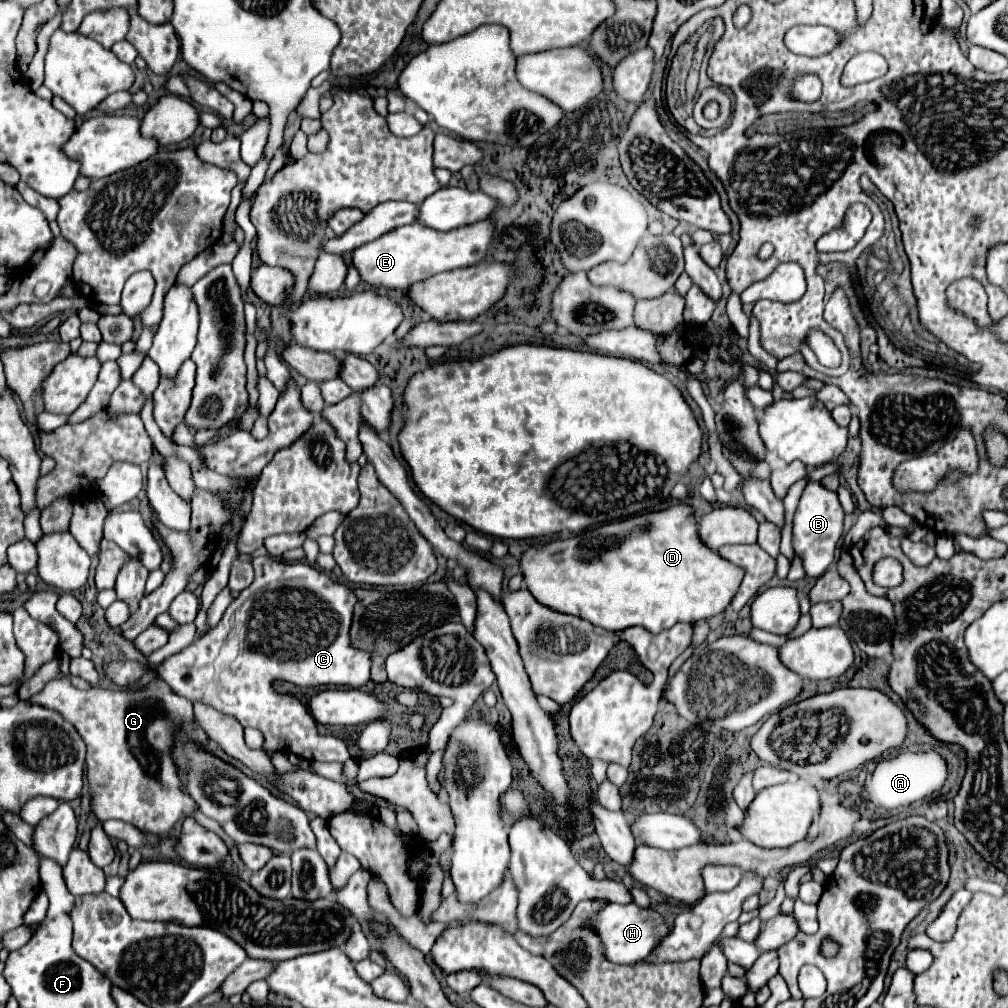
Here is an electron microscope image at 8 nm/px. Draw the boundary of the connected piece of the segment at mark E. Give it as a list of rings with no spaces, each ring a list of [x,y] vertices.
[[[491,220],[475,222],[469,226],[455,228],[451,232],[435,232],[421,224],[399,226],[381,238],[367,242],[351,252],[351,264],[357,268],[363,282],[373,288],[405,288],[413,282],[427,280],[439,272],[465,268],[485,258],[491,244]]]

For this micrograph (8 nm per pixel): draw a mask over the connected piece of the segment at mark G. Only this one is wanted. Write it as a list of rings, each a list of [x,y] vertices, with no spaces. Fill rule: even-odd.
[[[63,676],[47,682],[39,694],[29,698],[29,704],[59,712],[85,740],[91,806],[101,822],[119,818],[139,830],[163,834],[195,810],[195,802],[183,792],[169,756],[173,728],[193,720],[193,706],[167,688],[163,680],[157,678],[141,690],[93,688],[83,692]]]

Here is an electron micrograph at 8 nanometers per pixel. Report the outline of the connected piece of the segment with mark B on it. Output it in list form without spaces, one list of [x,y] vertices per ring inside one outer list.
[[[809,482],[799,500],[795,518],[793,518],[793,548],[795,554],[803,560],[805,574],[819,578],[835,558],[835,548],[843,532],[843,508],[837,500],[837,494],[823,488],[819,482]]]

